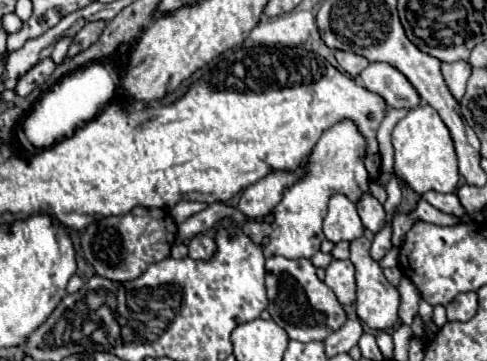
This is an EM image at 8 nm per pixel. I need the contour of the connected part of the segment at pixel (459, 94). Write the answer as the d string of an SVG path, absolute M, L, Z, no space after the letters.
M453 62L453 64L443 64L441 72L455 100L461 100L467 88L467 80L471 76L471 66L467 62Z

